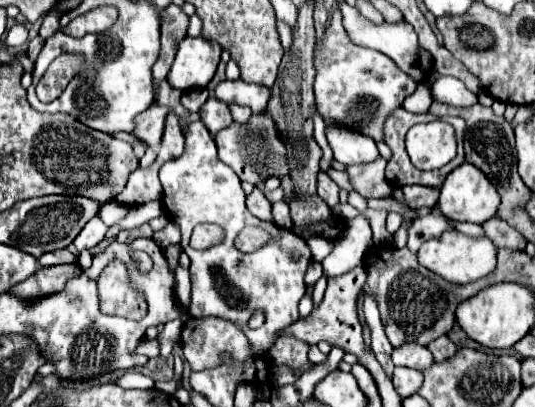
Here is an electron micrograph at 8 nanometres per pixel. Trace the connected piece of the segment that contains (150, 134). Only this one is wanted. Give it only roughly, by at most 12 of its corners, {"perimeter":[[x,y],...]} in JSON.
{"perimeter":[[153,103],[135,117],[133,137],[157,149],[169,107]]}

